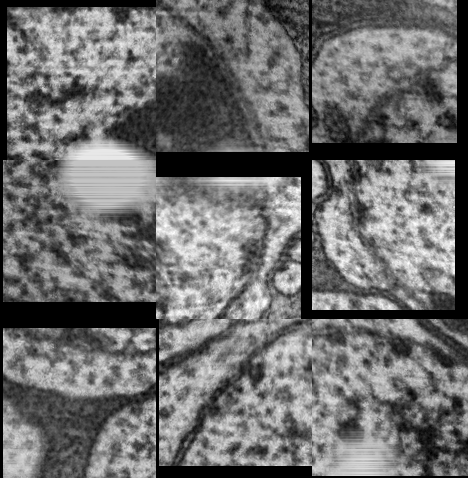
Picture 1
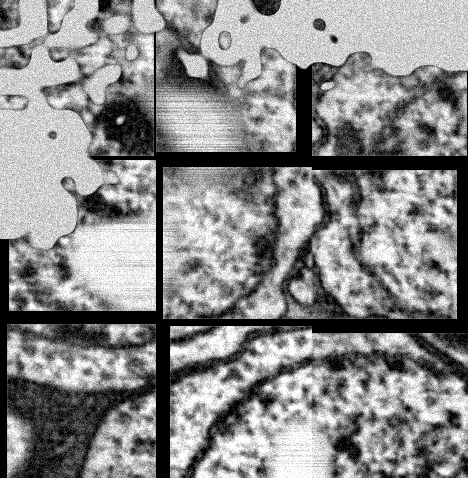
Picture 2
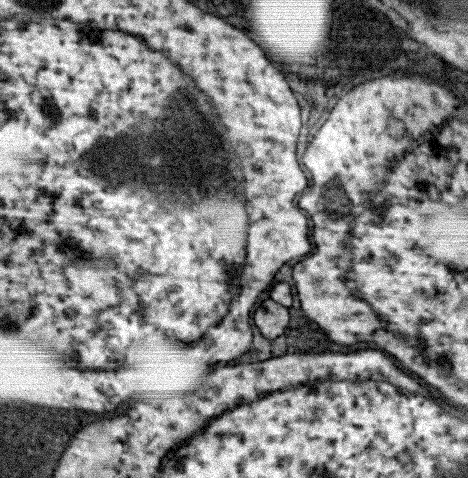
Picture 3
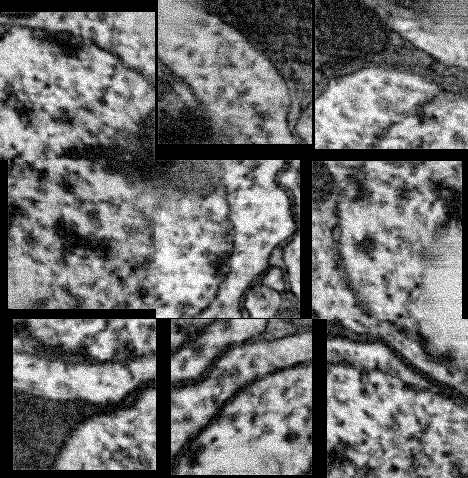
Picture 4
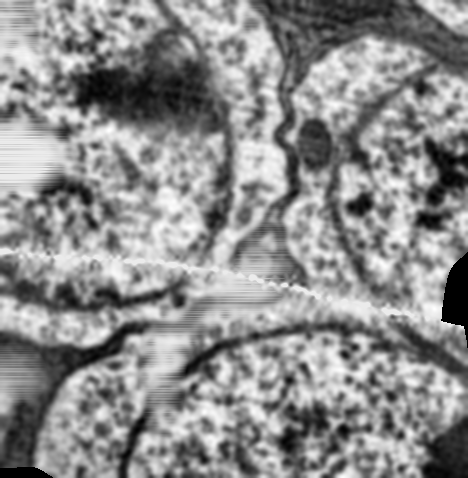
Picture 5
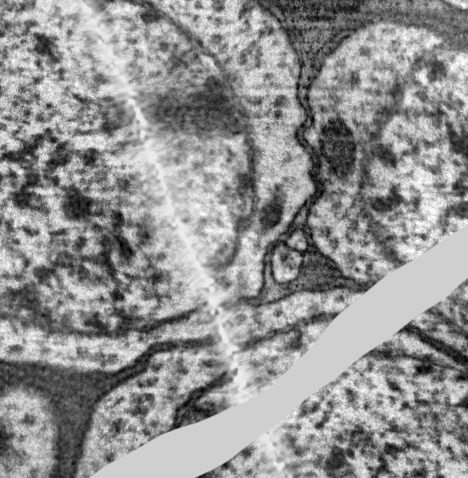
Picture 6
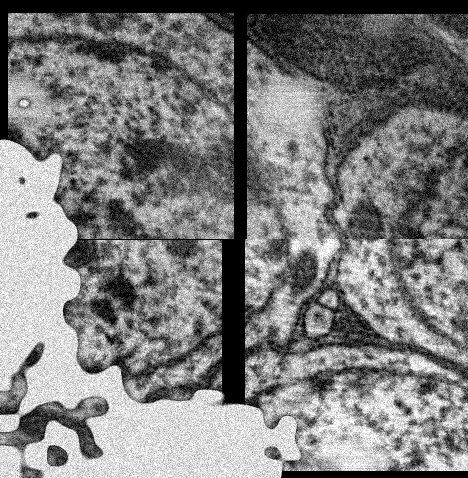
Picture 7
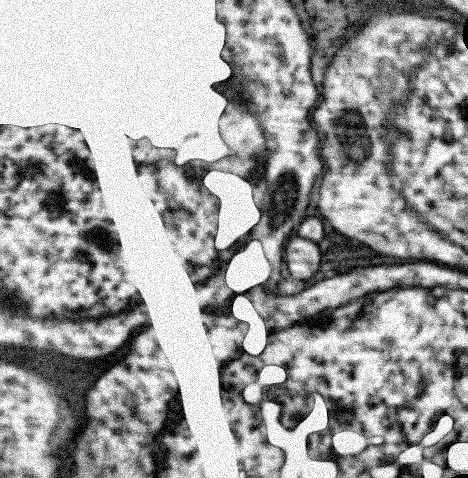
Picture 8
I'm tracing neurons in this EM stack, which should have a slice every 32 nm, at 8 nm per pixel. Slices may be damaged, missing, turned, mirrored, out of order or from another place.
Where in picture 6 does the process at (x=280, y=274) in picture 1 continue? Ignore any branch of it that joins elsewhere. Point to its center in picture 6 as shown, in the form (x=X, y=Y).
(x=286, y=264)

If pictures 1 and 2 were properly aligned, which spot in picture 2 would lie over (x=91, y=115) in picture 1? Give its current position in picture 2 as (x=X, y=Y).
(x=78, y=100)

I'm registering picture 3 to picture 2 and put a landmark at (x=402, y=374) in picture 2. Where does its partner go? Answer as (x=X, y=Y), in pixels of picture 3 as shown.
(x=376, y=397)

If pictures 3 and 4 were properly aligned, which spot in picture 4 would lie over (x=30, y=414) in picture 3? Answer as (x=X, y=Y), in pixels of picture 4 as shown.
(x=29, y=406)

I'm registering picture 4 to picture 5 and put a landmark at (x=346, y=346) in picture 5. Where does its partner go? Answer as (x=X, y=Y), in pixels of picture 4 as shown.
(x=365, y=384)

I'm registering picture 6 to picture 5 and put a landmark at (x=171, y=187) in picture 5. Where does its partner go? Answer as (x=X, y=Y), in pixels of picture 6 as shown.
(x=191, y=190)

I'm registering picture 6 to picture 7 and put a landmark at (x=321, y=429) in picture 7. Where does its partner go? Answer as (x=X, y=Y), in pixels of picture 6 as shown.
(x=324, y=413)

